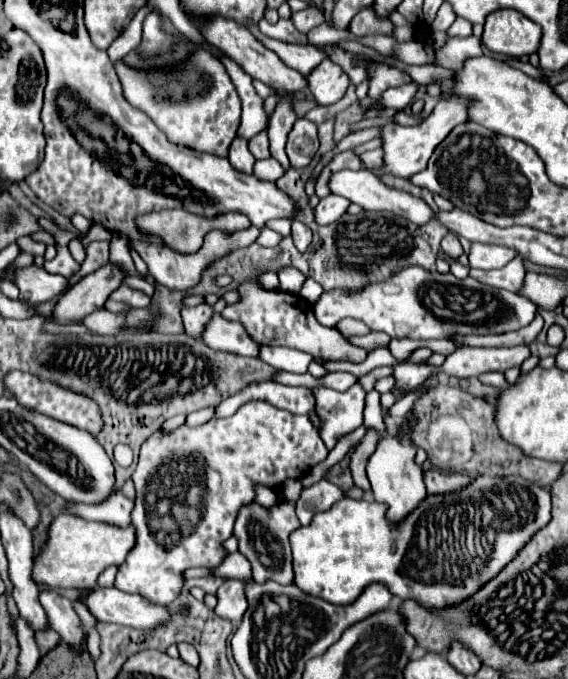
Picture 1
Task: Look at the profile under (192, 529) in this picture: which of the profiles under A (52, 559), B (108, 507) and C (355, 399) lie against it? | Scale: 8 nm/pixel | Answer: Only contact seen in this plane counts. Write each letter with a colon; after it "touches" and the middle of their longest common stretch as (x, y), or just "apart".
A: touches (132, 547)
B: touches (131, 510)
C: touches (323, 440)

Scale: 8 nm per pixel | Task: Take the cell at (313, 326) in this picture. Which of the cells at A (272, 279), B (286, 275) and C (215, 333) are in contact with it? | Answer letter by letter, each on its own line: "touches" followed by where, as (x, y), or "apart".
A: touches (270, 289)
B: touches (288, 291)
C: touches (243, 327)

